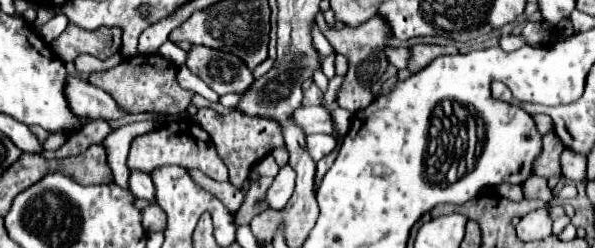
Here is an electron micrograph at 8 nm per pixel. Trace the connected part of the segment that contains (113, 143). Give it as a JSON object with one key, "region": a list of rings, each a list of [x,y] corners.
{"region":[[[154,119],[148,121],[136,121],[136,123],[128,123],[116,131],[112,131],[106,137],[106,153],[108,153],[108,161],[114,173],[114,183],[120,185],[122,189],[128,189],[128,179],[130,179],[130,171],[126,169],[126,153],[130,147],[130,141],[140,135],[140,133],[148,133],[154,131],[160,123]]]}

